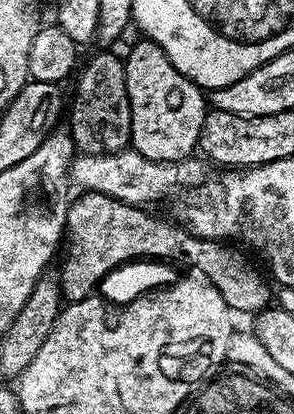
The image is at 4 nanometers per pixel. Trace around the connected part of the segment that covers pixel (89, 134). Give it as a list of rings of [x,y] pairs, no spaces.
[[[98,50],[94,57],[77,73],[78,85],[74,88],[74,105],[69,105],[70,124],[68,131],[74,140],[75,149],[87,156],[100,154],[116,154],[123,152],[130,144],[130,99],[128,98],[128,82],[126,81],[126,66],[121,55],[110,52],[114,50]]]

